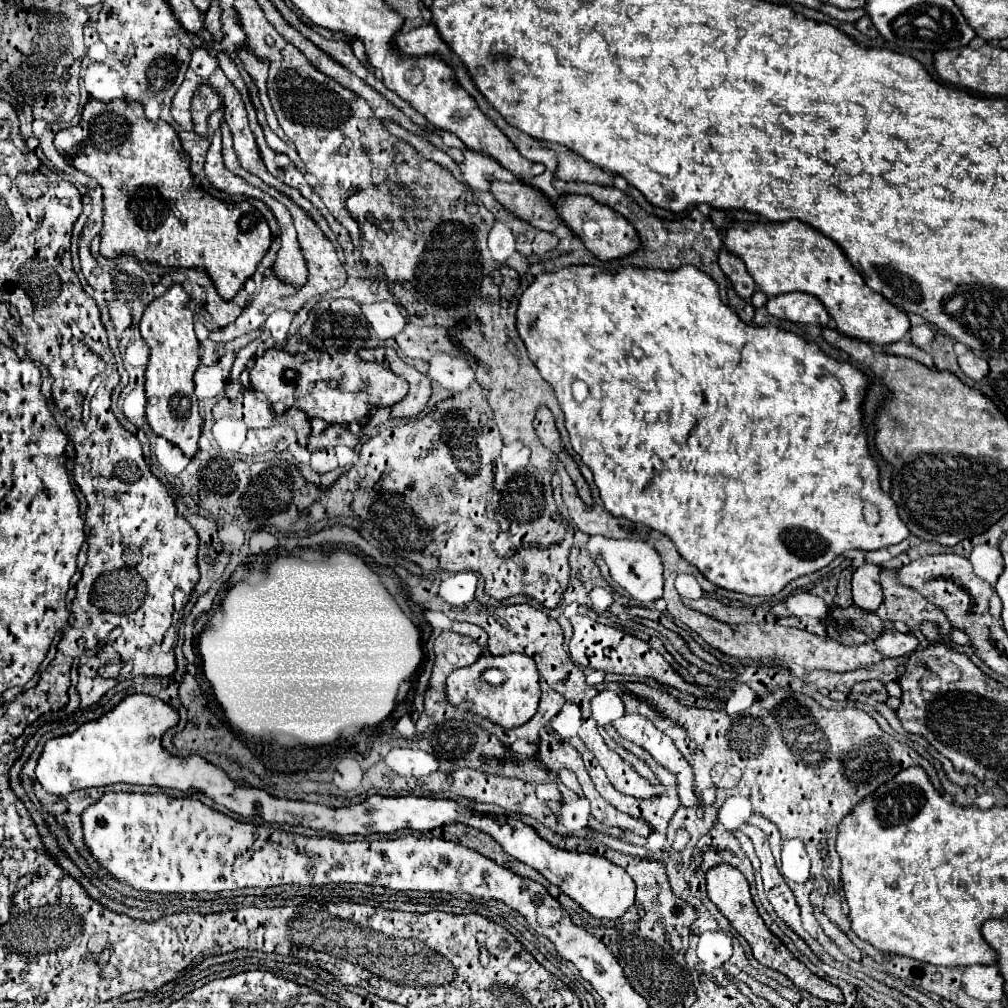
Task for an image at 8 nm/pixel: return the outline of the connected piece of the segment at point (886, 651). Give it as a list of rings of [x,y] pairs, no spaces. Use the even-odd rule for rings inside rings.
[[[885,630],[877,640],[875,648],[883,658],[899,658],[917,650],[917,638],[913,634],[901,634],[897,630]]]

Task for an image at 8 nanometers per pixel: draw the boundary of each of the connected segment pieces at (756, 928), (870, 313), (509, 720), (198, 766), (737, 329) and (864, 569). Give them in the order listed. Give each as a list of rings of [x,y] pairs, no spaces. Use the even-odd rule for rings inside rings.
[[[715,866],[713,870],[707,870],[707,896],[709,900],[719,908],[719,912],[731,922],[731,926],[749,942],[751,950],[753,950],[753,956],[755,960],[761,964],[761,966],[767,966],[767,968],[773,968],[781,974],[785,974],[797,988],[809,992],[811,996],[815,998],[821,998],[821,1000],[827,1000],[827,1002],[843,1002],[843,994],[837,986],[829,984],[827,980],[815,976],[807,966],[803,966],[797,958],[793,958],[793,954],[781,944],[781,940],[777,936],[773,936],[769,932],[769,928],[763,924],[753,900],[751,900],[751,894],[749,894],[749,884],[747,880],[743,878],[743,874],[739,870],[735,870],[733,866]]]
[[[799,220],[767,224],[731,222],[723,234],[727,250],[745,262],[757,288],[769,298],[787,292],[813,294],[823,302],[843,334],[879,346],[887,346],[909,336],[909,316],[889,304],[881,294],[869,290],[869,286],[839,250],[839,246],[835,246],[833,240],[815,228]]]
[[[511,652],[511,654],[503,654],[503,656],[483,654],[483,656],[479,656],[479,660],[475,664],[453,670],[453,674],[449,674],[449,680],[445,686],[447,686],[447,698],[449,698],[451,706],[461,708],[465,712],[473,712],[477,716],[483,716],[503,728],[517,728],[517,726],[523,726],[525,722],[529,722],[533,718],[533,714],[537,712],[537,704],[539,704],[539,696],[541,696],[537,664],[533,662],[533,658],[529,658],[527,654],[521,654],[521,652]],[[485,668],[499,668],[505,674],[505,682],[499,686],[489,686],[489,684],[481,682],[479,674]]]
[[[131,694],[125,700],[121,700],[113,710],[103,714],[99,720],[85,722],[73,734],[47,740],[35,768],[37,780],[47,792],[57,796],[115,782],[149,784],[181,792],[193,788],[245,818],[261,816],[261,810],[267,810],[265,802],[261,804],[261,800],[267,798],[261,798],[259,790],[253,792],[253,788],[249,786],[235,784],[227,778],[227,774],[221,768],[209,764],[199,756],[175,758],[161,748],[163,732],[175,726],[177,722],[179,714],[167,702],[147,694]]]
[[[581,264],[581,266],[565,266],[563,270],[557,270],[557,272],[543,272],[539,274],[533,284],[527,286],[527,290],[521,294],[519,298],[519,310],[517,310],[517,332],[527,348],[527,356],[529,360],[537,366],[539,374],[543,376],[543,380],[547,380],[557,398],[559,398],[559,404],[563,408],[563,414],[565,414],[565,428],[567,432],[571,434],[571,446],[573,450],[581,456],[581,460],[589,466],[589,470],[593,472],[593,478],[595,478],[595,486],[599,488],[599,494],[601,494],[601,500],[607,508],[607,512],[611,512],[613,516],[623,516],[631,522],[641,522],[645,526],[649,526],[651,530],[657,530],[665,536],[669,536],[673,540],[673,544],[677,546],[679,554],[693,566],[699,568],[699,572],[711,580],[713,584],[725,588],[725,590],[733,590],[733,592],[743,592],[743,594],[751,594],[751,596],[773,596],[777,594],[785,584],[789,584],[793,578],[799,578],[803,574],[811,574],[815,570],[821,570],[823,566],[827,566],[831,560],[835,560],[839,554],[843,554],[845,550],[877,550],[877,548],[883,548],[883,546],[891,546],[891,544],[899,544],[901,540],[905,540],[909,536],[909,530],[907,526],[899,520],[897,516],[897,506],[895,502],[891,500],[889,494],[885,494],[879,486],[879,468],[875,464],[875,460],[869,456],[869,448],[867,448],[867,436],[865,436],[865,430],[863,430],[863,424],[861,424],[861,402],[863,402],[863,394],[865,394],[865,386],[867,386],[867,378],[863,376],[861,370],[857,370],[855,366],[847,364],[847,362],[837,362],[833,358],[827,358],[815,344],[809,344],[805,342],[803,338],[791,334],[791,332],[783,332],[775,326],[765,326],[765,328],[755,328],[755,326],[749,326],[745,322],[739,320],[739,316],[735,312],[731,312],[719,298],[719,288],[717,288],[717,282],[713,282],[713,278],[709,278],[707,274],[701,274],[701,270],[693,268],[693,266],[683,266],[681,270],[645,270],[645,268],[635,268],[635,266],[625,266],[625,268],[617,268],[615,272],[609,272],[609,270],[601,270],[597,266],[591,266],[591,264]],[[575,380],[583,380],[587,382],[589,386],[589,392],[591,396],[577,404],[571,396],[571,384]]]
[[[865,562],[853,572],[853,578],[851,578],[853,602],[867,612],[875,612],[879,604],[883,602],[883,594],[879,586],[879,572],[881,572],[881,566]]]

